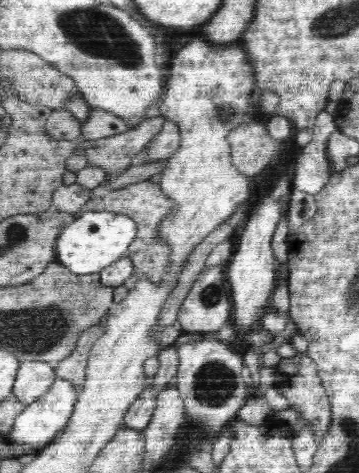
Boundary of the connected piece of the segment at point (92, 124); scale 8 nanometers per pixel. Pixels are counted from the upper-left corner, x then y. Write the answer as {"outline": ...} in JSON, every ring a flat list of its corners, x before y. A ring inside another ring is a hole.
{"outline":[[90,107,89,115,84,122,80,122,80,135,85,140,109,138,126,133,129,128,122,123,122,119,105,110]]}

